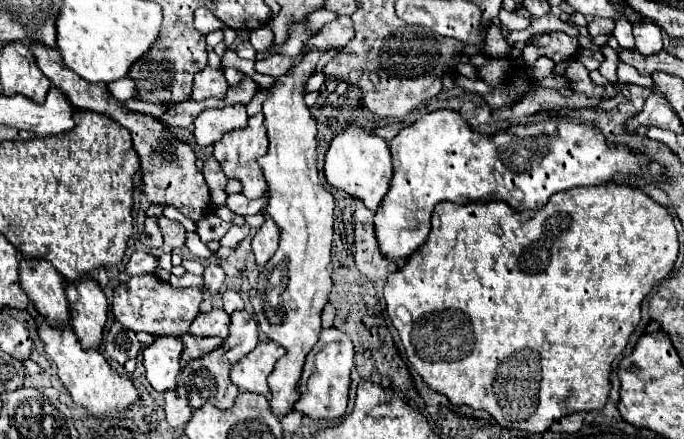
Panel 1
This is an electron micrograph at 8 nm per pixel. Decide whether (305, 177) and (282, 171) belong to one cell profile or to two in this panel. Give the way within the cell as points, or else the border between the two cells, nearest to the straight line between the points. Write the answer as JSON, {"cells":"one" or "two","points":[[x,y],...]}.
{"cells":"one","points":[[292,175]]}

